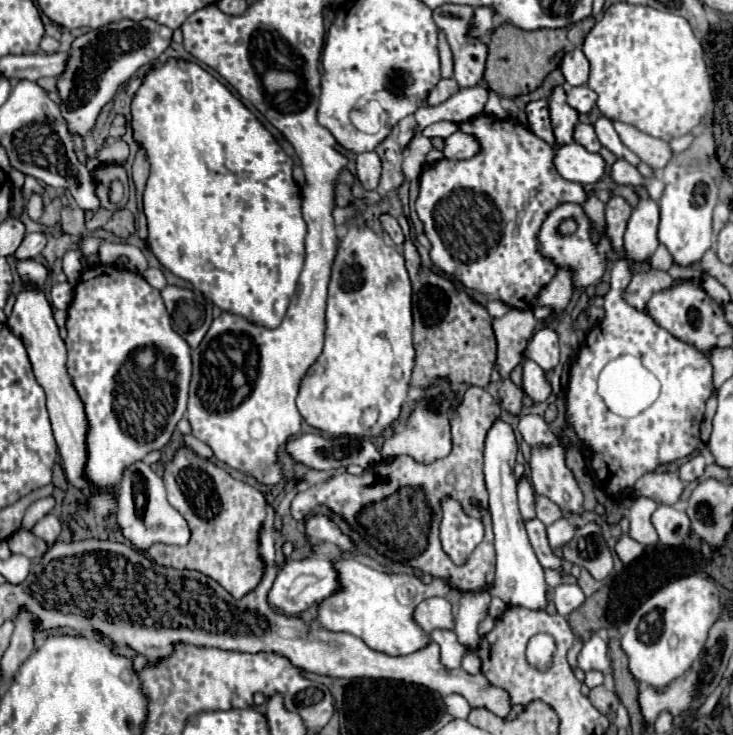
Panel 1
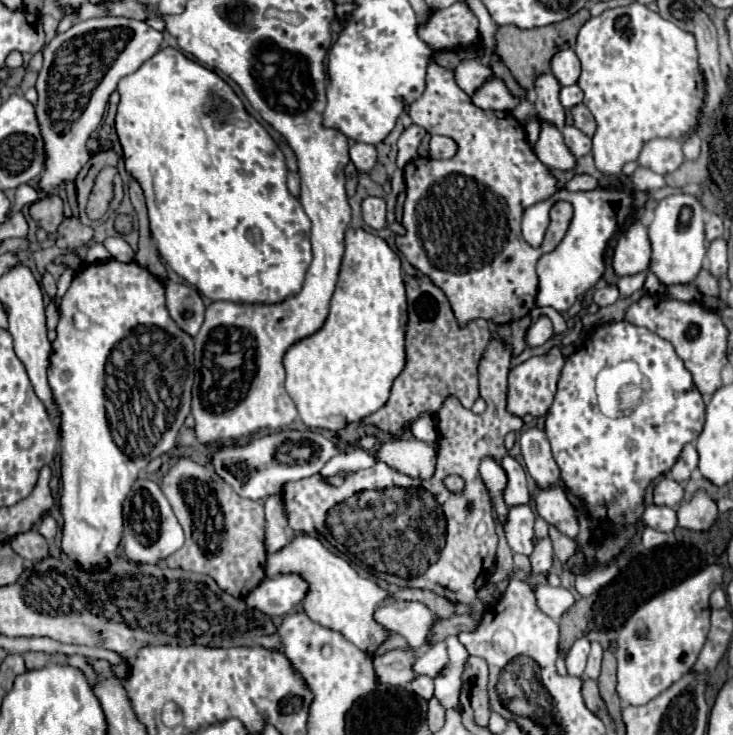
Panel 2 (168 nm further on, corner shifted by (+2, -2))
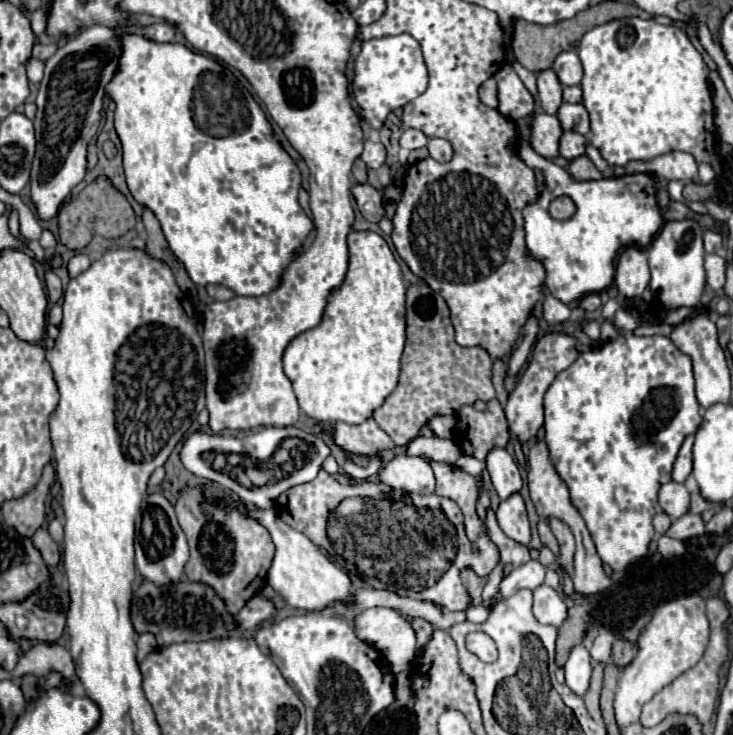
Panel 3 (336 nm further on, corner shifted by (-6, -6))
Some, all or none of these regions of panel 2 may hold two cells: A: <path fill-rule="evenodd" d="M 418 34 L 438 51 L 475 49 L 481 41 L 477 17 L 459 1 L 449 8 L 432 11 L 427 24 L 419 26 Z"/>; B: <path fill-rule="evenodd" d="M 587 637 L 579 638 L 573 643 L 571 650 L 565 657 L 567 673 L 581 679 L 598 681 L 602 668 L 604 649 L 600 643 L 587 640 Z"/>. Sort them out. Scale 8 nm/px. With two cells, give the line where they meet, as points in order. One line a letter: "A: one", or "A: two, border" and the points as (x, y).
A: one
B: two, border (592, 643), (586, 660), (582, 677)

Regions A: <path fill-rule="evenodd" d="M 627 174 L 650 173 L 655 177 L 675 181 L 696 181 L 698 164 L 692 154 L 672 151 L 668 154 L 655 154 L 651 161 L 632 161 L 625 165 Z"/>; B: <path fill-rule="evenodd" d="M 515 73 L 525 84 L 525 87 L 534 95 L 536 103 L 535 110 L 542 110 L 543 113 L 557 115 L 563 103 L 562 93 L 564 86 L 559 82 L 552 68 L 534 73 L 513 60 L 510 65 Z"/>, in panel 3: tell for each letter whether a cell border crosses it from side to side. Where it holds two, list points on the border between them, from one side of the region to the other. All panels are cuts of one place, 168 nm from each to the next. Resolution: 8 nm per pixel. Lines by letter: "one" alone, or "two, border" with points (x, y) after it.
A: one
B: two, border (536, 73), (535, 95), (540, 109)

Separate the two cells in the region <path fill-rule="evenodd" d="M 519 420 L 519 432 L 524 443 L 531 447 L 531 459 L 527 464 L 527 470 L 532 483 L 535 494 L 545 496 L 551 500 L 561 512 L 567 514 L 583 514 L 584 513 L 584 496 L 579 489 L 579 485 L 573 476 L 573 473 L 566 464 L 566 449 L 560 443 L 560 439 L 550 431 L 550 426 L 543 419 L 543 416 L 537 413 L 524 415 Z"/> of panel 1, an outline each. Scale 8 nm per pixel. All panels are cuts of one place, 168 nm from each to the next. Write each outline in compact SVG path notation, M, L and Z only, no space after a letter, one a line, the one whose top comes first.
M531 413L520 419L518 423L519 432L521 432L524 443L531 449L540 446L550 447L556 442L556 435L550 431L550 426L543 419L543 416Z
M556 439L553 446L532 448L527 470L535 494L551 500L561 512L584 513L584 496L566 464L566 449Z

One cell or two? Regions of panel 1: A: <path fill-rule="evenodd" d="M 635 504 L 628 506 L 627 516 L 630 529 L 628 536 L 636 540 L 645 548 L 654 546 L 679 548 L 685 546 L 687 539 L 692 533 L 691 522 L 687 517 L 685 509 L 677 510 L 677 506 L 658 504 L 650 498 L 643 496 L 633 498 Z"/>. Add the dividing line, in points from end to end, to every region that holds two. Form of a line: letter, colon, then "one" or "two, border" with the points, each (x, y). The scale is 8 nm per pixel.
A: two, border (656, 505), (650, 514), (650, 523), (658, 536), (659, 545)

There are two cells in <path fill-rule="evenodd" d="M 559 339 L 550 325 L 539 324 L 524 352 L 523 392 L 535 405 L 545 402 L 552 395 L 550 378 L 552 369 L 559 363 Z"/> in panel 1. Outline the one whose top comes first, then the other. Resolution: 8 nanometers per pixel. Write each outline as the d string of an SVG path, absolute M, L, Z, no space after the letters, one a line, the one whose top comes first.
M539 324L535 330L527 349L524 352L524 359L533 360L539 364L547 374L559 363L559 339L557 332L550 325Z
M524 359L522 370L523 392L533 400L535 405L545 402L554 390L551 380L547 382L547 378L550 378L549 374L539 364L528 359Z

